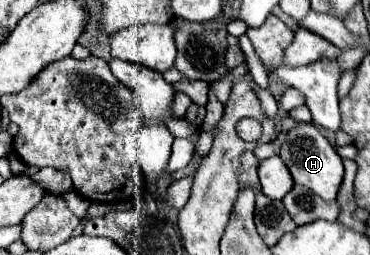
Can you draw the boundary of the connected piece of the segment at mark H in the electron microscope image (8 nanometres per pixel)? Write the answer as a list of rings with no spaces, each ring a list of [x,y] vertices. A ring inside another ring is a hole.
[[[301,123],[297,129],[289,131],[287,141],[281,145],[279,157],[287,165],[291,177],[297,185],[311,189],[321,199],[335,201],[337,191],[343,181],[343,161],[337,155],[337,151],[331,147],[331,143],[311,123]]]

